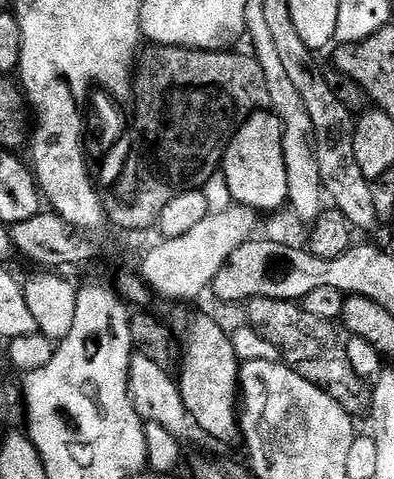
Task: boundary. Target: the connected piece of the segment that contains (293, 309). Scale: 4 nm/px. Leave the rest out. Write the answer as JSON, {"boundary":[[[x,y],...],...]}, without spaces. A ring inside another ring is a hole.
{"boundary":[[[252,298],[246,303],[246,325],[252,327],[258,336],[267,338],[278,348],[282,361],[301,375],[309,384],[325,390],[341,408],[345,408],[352,416],[366,411],[369,406],[369,386],[364,378],[353,372],[353,364],[349,364],[344,343],[339,342],[332,323],[320,320],[318,316],[309,316],[299,302],[285,300],[269,300],[268,298]]]}

